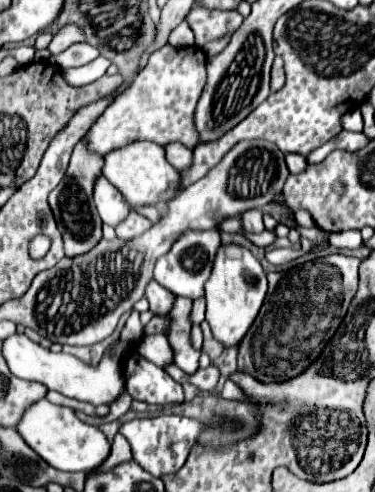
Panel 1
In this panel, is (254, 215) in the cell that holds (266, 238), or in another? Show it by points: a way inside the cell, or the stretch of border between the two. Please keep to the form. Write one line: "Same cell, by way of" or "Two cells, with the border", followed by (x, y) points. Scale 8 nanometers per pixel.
Two cells, with the border (243, 230), (248, 231), (248, 233), (258, 234), (262, 233), (265, 229)

